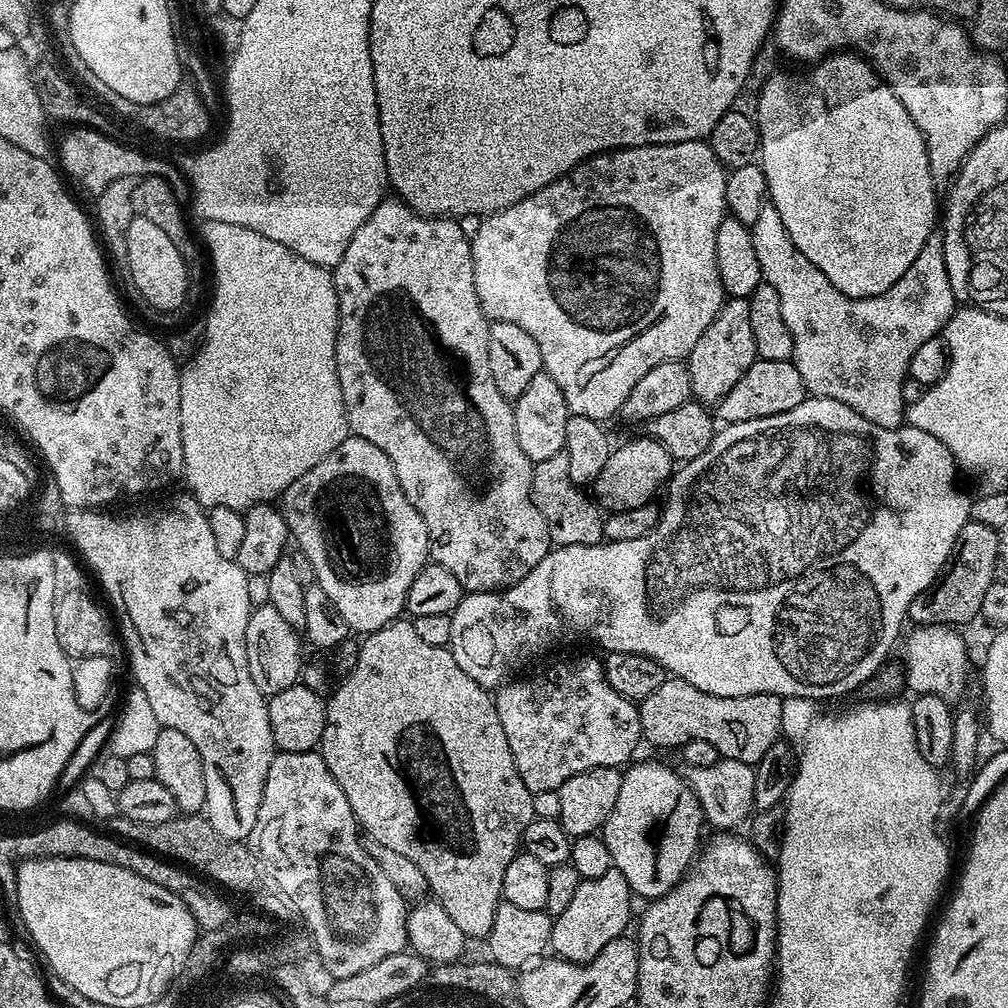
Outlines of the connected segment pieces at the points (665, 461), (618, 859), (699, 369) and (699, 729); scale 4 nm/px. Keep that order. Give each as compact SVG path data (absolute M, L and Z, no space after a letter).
M641 434L637 440L628 440L625 444L617 443L602 466L594 485L594 496L601 509L608 512L630 510L642 506L653 499L656 491L671 477L674 471L672 455L662 446L662 442L653 440L647 434Z
M639 760L629 763L623 769L618 802L614 802L614 810L610 810L610 818L606 818L602 835L606 842L606 850L610 850L612 867L618 869L622 878L626 878L633 893L637 897L655 898L665 896L688 873L701 847L700 831L706 828L706 821L698 798L692 793L692 787L681 773L679 776L674 769L667 768L656 760Z
M728 298L720 307L720 313L706 326L706 334L698 338L694 350L686 361L690 370L690 386L693 397L705 406L715 406L734 386L738 378L750 370L750 366L757 360L754 334L750 330L750 306L747 299Z
M665 678L662 686L654 690L645 700L639 701L640 730L645 741L648 740L656 748L672 748L678 750L686 742L694 738L702 738L710 742L720 751L726 760L737 760L750 765L757 765L760 759L781 739L782 706L784 700L774 694L754 694L738 698L722 698L718 694L706 694L706 690L698 690L698 686L690 686L690 682L675 678Z

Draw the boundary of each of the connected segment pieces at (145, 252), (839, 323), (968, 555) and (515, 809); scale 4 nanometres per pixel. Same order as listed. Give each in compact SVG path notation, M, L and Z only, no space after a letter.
M135 215L126 232L126 262L137 286L137 297L144 299L152 308L160 312L172 312L184 304L188 296L188 272L190 265L178 254L178 246L170 242L170 234L165 234L150 218Z
M770 202L750 231L763 283L778 290L782 318L794 338L791 361L802 374L805 389L811 395L834 398L850 406L874 426L901 427L906 420L904 380L909 379L911 359L924 342L943 333L958 310L946 274L943 239L931 236L922 246L922 254L914 258L914 266L884 293L852 300L794 246Z
M969 519L958 534L948 555L948 561L936 581L930 585L914 602L910 602L908 620L913 625L946 624L961 626L967 620L976 620L982 610L982 597L990 590L993 580L997 579L997 560L1000 554L1000 533L982 522Z
M401 618L393 620L391 624L382 626L382 630L374 630L367 633L359 641L358 662L354 670L350 670L343 677L344 680L335 688L330 696L330 706L326 707L326 726L322 730L320 739L320 757L326 762L330 774L334 774L334 782L342 786L342 794L346 794L346 802L350 802L350 810L356 815L357 825L371 839L382 842L389 850L395 850L410 862L418 865L418 870L426 874L428 892L434 897L436 903L450 914L450 918L462 930L465 938L480 936L487 938L490 934L490 926L494 924L494 914L502 902L504 891L502 890L502 878L506 878L506 866L516 853L521 851L524 831L526 826L535 817L532 805L533 792L522 782L518 774L518 766L514 766L514 754L510 754L510 742L506 742L506 734L502 731L502 722L498 718L498 710L493 693L482 687L454 658L454 654L448 648L442 646L429 646L419 634L414 631L412 620Z

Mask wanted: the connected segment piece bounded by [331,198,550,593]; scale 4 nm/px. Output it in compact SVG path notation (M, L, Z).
M385 198L376 207L374 214L370 214L370 218L366 218L366 222L358 226L354 238L350 238L346 246L346 254L342 254L331 273L340 311L340 329L336 332L336 365L349 433L366 438L366 442L374 442L374 446L378 446L378 450L382 450L386 458L390 458L394 474L398 474L398 482L406 498L410 498L414 510L418 510L418 514L422 514L422 522L426 522L431 563L446 566L446 570L450 570L450 574L458 578L465 593L499 592L522 582L522 578L526 578L526 574L530 574L530 570L534 570L534 566L538 566L538 562L546 558L550 551L550 541L546 522L542 514L538 514L538 506L534 506L532 501L533 462L526 458L526 454L522 454L522 446L518 446L518 430L514 430L513 401L504 396L502 390L498 390L498 382L494 382L494 373L490 370L490 321L478 302L478 290L474 286L471 239L462 234L456 218L421 216L403 200Z

